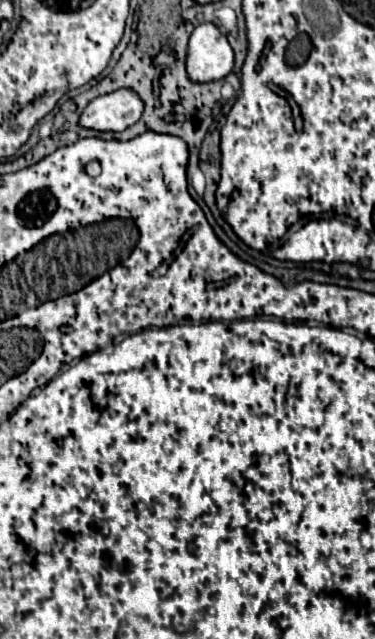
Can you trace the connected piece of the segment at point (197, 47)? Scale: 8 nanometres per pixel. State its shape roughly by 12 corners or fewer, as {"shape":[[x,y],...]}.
{"shape":[[215,24],[189,38],[187,76],[223,80],[233,50]]}

